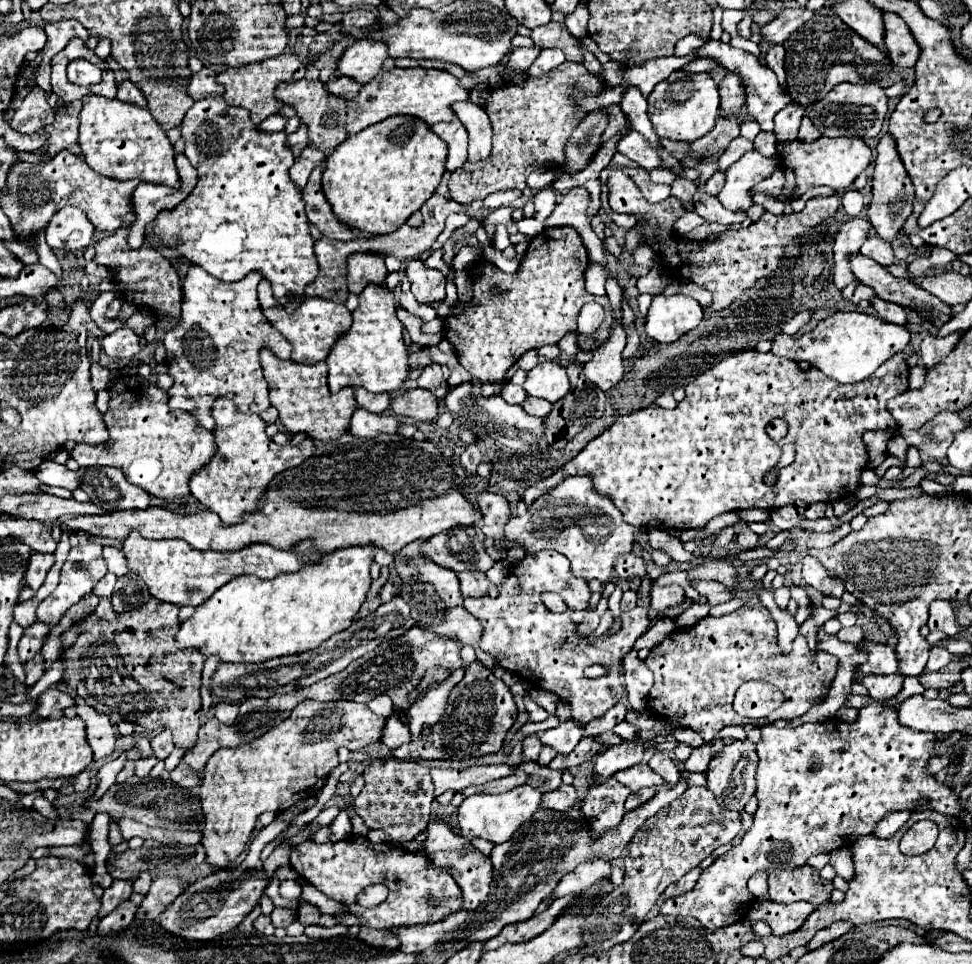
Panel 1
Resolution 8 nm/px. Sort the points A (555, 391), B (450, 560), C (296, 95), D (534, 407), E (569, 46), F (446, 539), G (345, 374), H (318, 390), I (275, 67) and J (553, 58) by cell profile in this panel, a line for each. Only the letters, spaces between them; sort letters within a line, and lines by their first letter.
A
B F
C
D
E
G
H
I
J

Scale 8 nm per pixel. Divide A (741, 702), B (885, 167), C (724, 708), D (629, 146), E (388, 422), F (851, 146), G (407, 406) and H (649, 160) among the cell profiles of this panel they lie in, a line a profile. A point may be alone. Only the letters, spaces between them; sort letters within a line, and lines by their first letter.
A
B
C
D H
E
F
G

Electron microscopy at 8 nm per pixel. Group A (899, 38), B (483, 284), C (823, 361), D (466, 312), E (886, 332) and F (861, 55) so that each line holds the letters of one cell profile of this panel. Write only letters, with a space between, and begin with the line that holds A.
A
B D
C E
F

